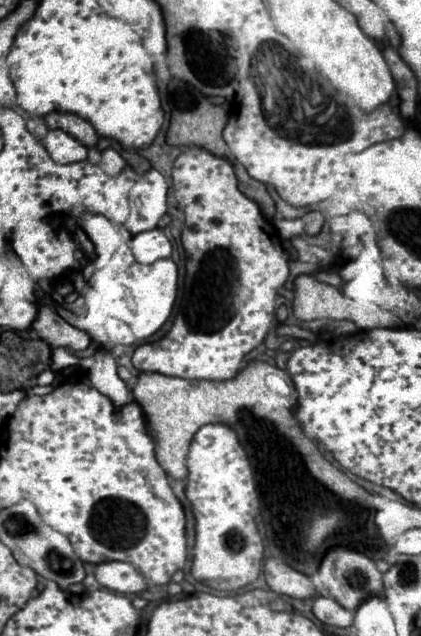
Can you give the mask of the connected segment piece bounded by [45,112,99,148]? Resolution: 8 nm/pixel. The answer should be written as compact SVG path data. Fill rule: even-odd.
M51 112L51 114L45 116L45 122L47 122L49 128L63 128L63 132L75 136L87 148L95 146L97 140L99 140L95 128L87 120L77 116L77 114L71 114L71 112Z

